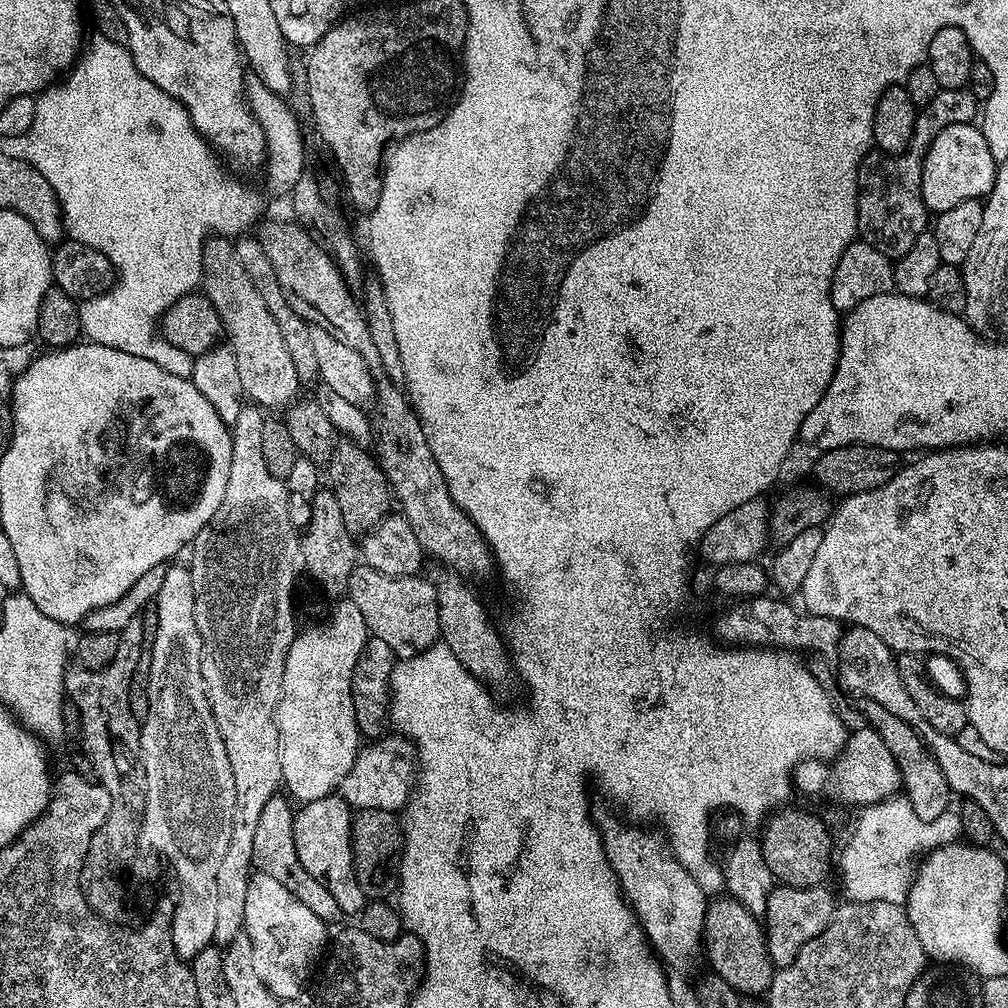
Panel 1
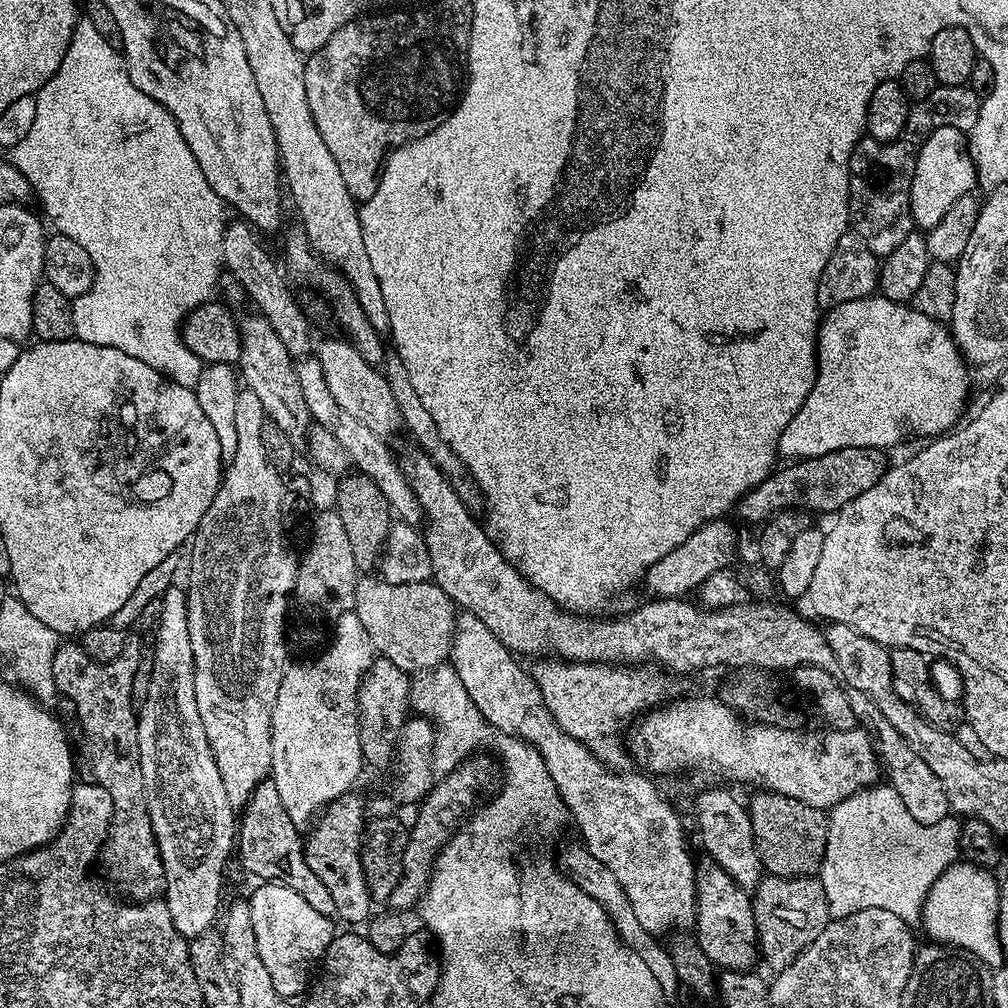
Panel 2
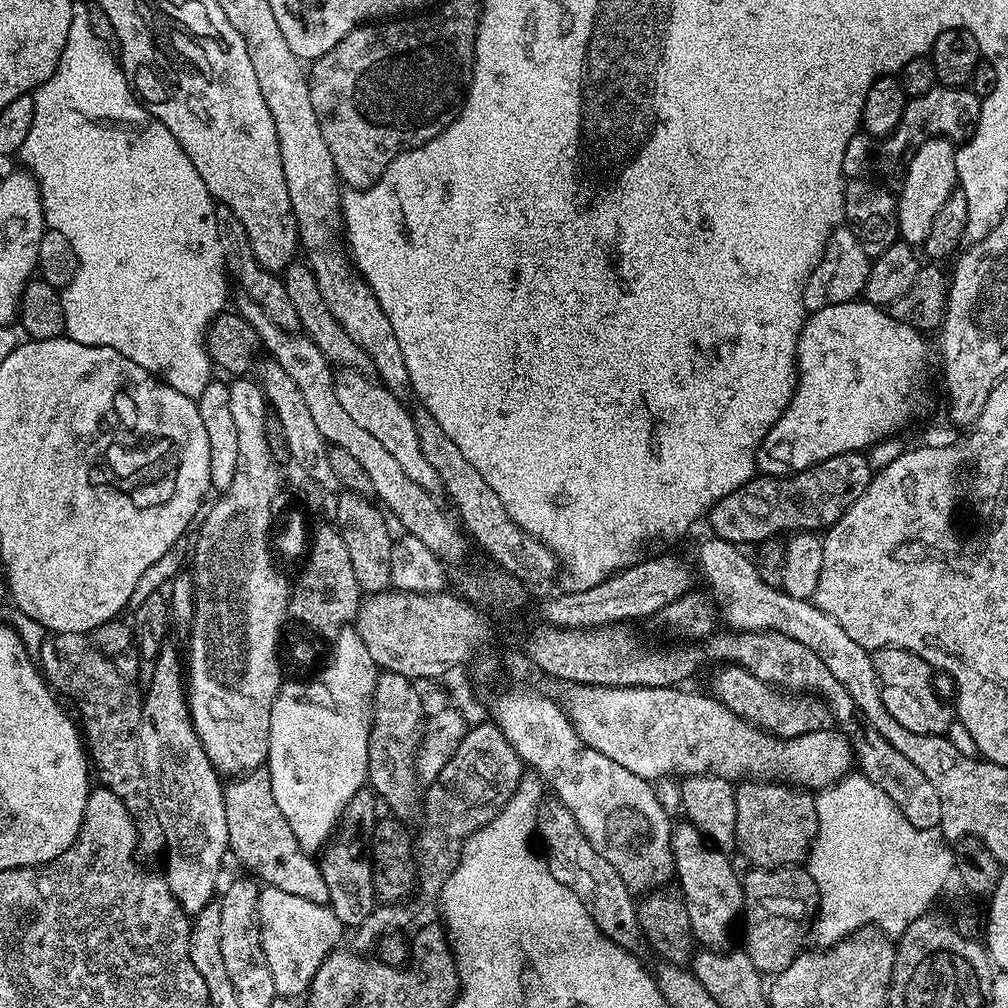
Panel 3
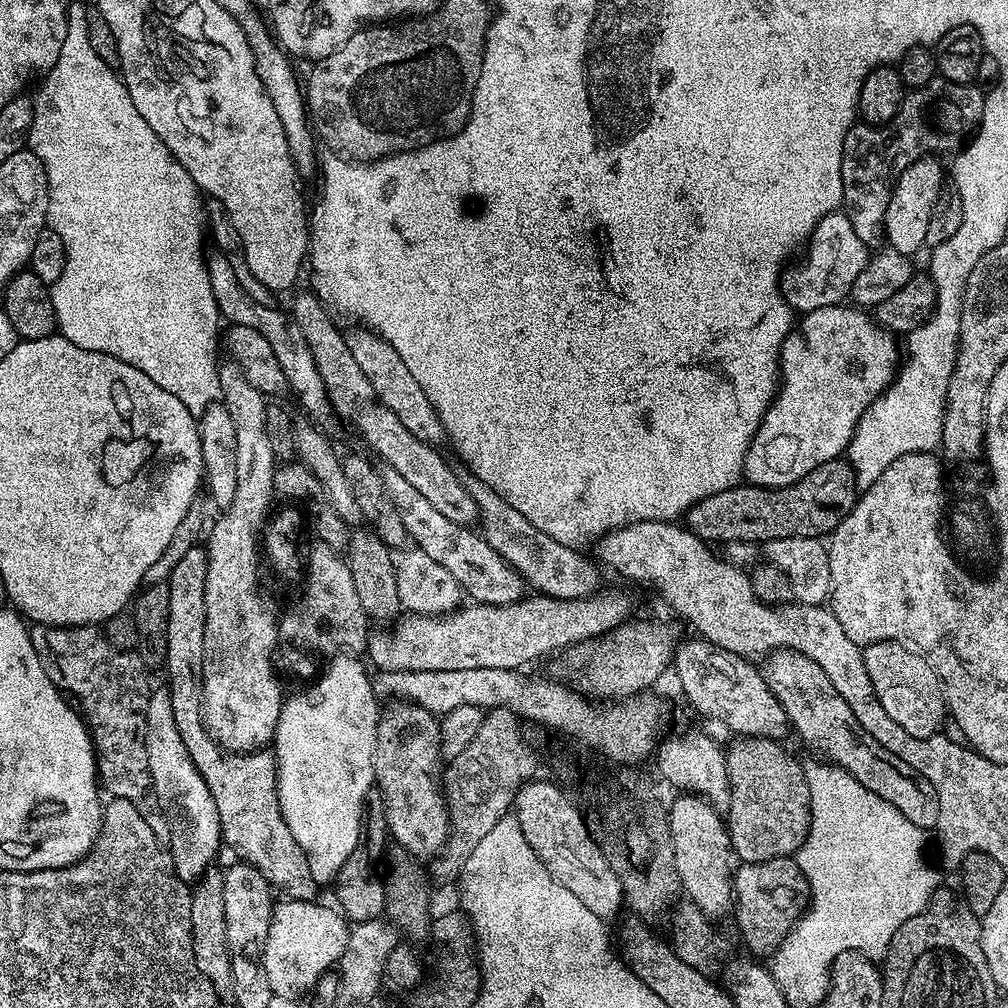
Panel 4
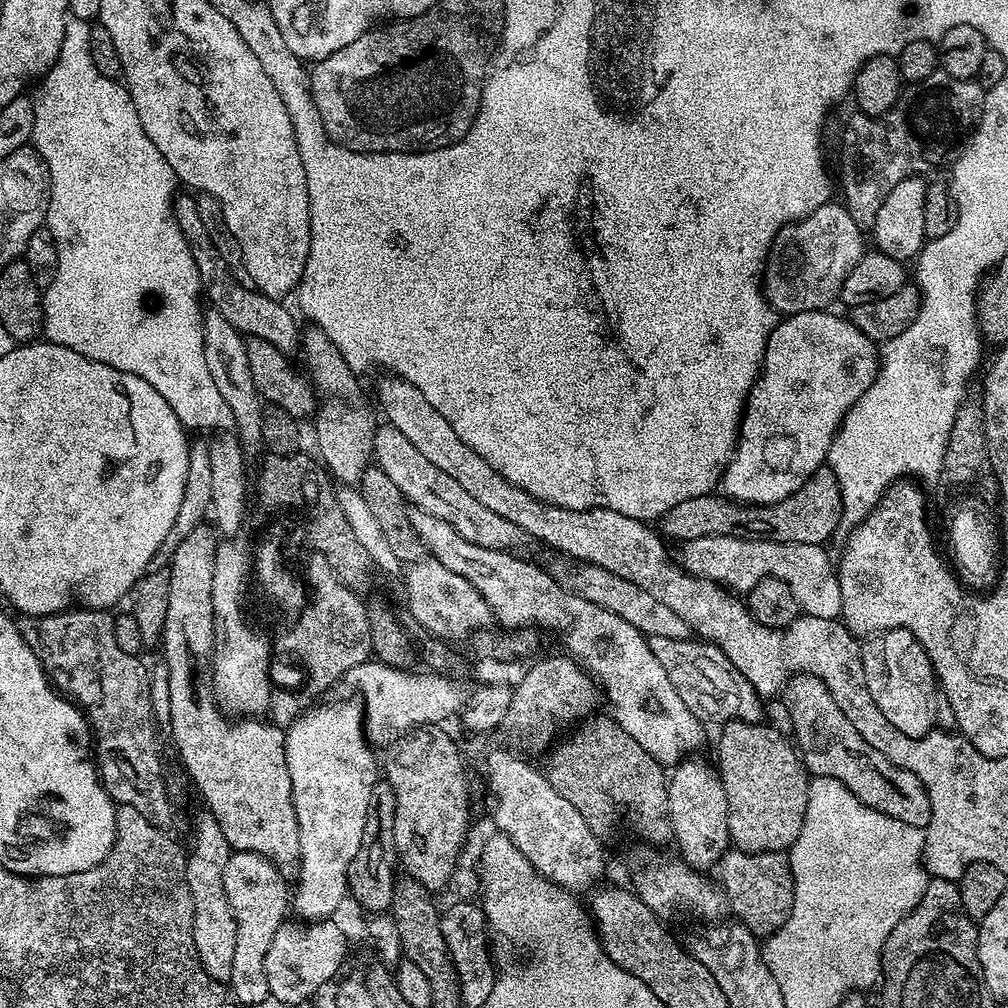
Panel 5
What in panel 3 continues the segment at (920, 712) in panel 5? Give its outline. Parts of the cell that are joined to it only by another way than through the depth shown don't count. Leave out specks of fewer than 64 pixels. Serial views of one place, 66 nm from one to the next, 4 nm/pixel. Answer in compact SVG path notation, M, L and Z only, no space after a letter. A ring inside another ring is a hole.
M892 647L876 650L874 661L876 678L880 681L880 701L898 726L913 730L944 730L940 728L948 728L952 722L954 724L953 709L940 701L932 685L931 663L924 661L918 653Z

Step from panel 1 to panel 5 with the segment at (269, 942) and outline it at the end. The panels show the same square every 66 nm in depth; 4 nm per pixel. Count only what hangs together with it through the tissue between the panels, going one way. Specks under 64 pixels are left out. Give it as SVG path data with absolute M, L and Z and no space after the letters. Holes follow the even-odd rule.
M329 918L300 926L304 928L281 926L278 934L274 934L266 954L266 982L271 999L296 1006L310 999L323 984L337 979L336 971L343 966L348 952L348 940L336 922Z

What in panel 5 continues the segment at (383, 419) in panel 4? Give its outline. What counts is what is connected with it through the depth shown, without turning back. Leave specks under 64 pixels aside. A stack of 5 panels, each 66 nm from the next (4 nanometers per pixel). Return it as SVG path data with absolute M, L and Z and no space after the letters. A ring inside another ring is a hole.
M391 426L377 427L372 434L372 455L375 467L382 469L390 482L398 486L398 490L405 501L413 508L420 508L426 514L432 514L434 518L442 518L442 522L450 522L466 542L474 542L474 546L486 546L490 550L509 552L516 550L522 539L522 533L513 522L508 522L499 514L494 514L486 506L482 506L449 475L434 466L429 459L421 455L417 449L398 430Z

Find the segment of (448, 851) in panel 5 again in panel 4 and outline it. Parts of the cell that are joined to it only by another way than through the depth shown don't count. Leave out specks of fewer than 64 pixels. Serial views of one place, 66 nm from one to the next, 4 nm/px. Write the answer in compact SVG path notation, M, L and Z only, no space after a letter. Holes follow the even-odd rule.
M392 702L388 713L379 717L374 750L374 781L384 800L384 824L393 836L395 847L404 848L413 858L433 858L439 855L449 834L448 805L442 791L442 755L440 720L424 708L407 702Z

